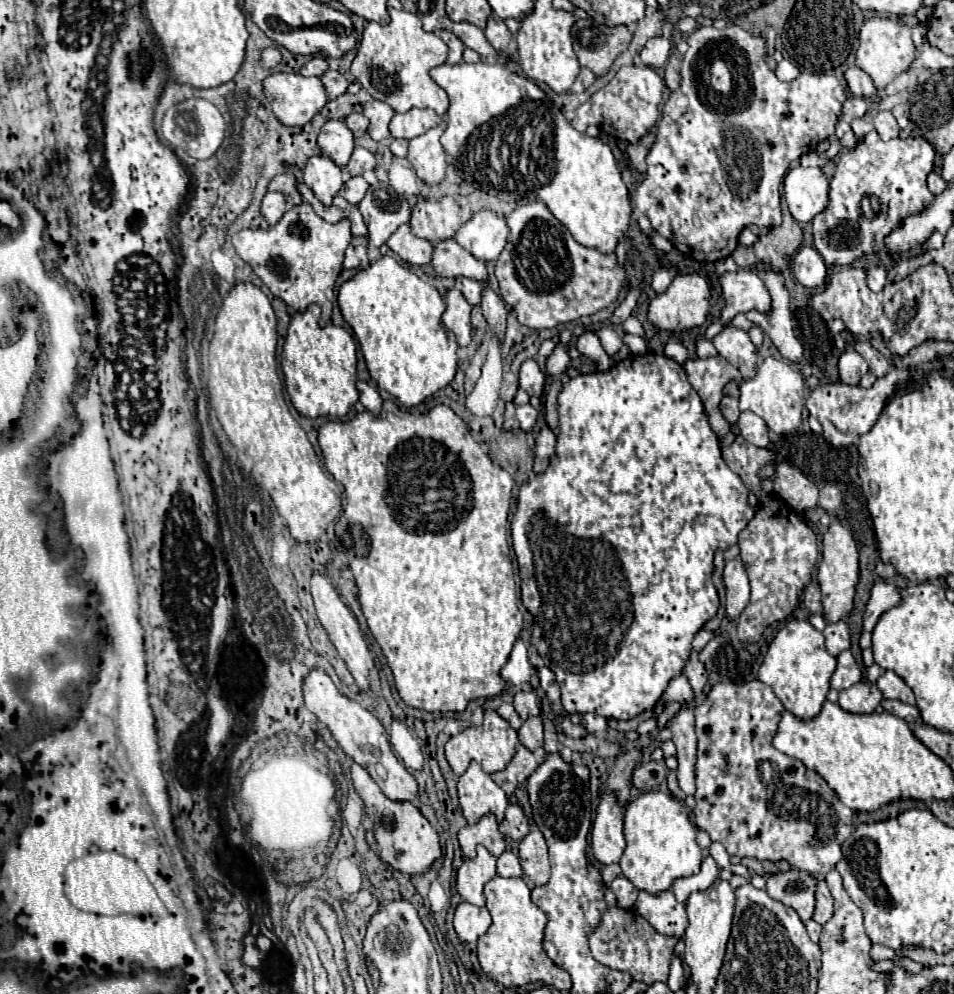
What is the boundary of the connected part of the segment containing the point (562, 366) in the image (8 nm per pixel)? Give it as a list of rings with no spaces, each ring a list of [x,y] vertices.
[[[557,345],[555,351],[551,353],[551,357],[547,359],[547,365],[545,365],[545,371],[547,375],[561,375],[567,371],[569,367],[569,355],[567,355],[567,349],[563,345]]]

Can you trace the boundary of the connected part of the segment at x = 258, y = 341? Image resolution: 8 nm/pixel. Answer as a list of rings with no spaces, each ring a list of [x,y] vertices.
[[[239,283],[225,297],[221,313],[214,325],[211,351],[208,351],[208,368],[202,378],[206,378],[206,390],[209,403],[217,413],[219,423],[223,425],[229,441],[243,453],[253,459],[251,475],[257,485],[267,489],[279,515],[285,519],[291,535],[305,545],[319,543],[319,537],[327,531],[327,525],[341,513],[341,487],[333,476],[323,467],[313,445],[309,443],[301,425],[289,413],[289,407],[283,397],[281,379],[277,375],[275,347],[277,347],[277,319],[273,307],[265,293],[251,285]]]

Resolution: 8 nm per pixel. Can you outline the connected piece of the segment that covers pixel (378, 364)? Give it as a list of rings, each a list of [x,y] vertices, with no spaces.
[[[385,255],[379,261],[375,261],[373,265],[369,265],[367,269],[359,271],[353,279],[345,281],[339,287],[337,301],[339,301],[339,309],[343,313],[343,319],[351,325],[351,329],[359,341],[359,347],[367,361],[367,369],[369,369],[371,377],[377,381],[377,385],[381,389],[389,391],[405,407],[423,403],[429,395],[437,393],[439,389],[447,387],[453,381],[457,367],[459,367],[457,365],[459,345],[441,321],[441,315],[445,313],[447,307],[445,307],[439,291],[431,283],[419,279],[413,271],[399,265],[393,257]]]

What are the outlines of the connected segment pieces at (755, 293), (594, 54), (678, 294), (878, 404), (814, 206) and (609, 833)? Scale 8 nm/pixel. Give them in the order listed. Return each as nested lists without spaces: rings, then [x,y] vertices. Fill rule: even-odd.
[[[741,269],[735,273],[723,273],[719,279],[723,287],[725,309],[721,313],[721,321],[707,327],[707,339],[715,337],[715,333],[719,333],[719,325],[723,325],[723,321],[731,321],[737,313],[747,313],[753,307],[763,313],[771,309],[771,297],[767,297],[767,287],[755,271]]]
[[[577,19],[571,27],[577,59],[595,75],[603,75],[611,67],[613,59],[629,47],[631,37],[633,33],[625,25],[609,27],[593,19]]]
[[[697,273],[677,275],[675,281],[667,287],[665,293],[657,295],[649,303],[649,321],[665,331],[685,331],[703,325],[709,313],[709,285]]]
[[[893,369],[885,377],[877,379],[873,383],[873,387],[869,387],[869,389],[851,387],[851,385],[843,385],[843,383],[821,385],[807,399],[806,408],[811,416],[819,419],[819,423],[823,425],[825,439],[831,445],[849,447],[851,443],[855,443],[863,433],[867,433],[875,425],[887,397],[891,397],[891,389],[895,389],[895,381],[899,381],[899,377],[903,377],[903,373],[915,373],[915,371]]]
[[[795,167],[785,175],[785,201],[799,223],[813,221],[827,205],[829,181],[821,167]]]
[[[601,791],[597,817],[591,829],[591,847],[599,863],[617,863],[625,849],[623,837],[623,807],[611,791]]]

